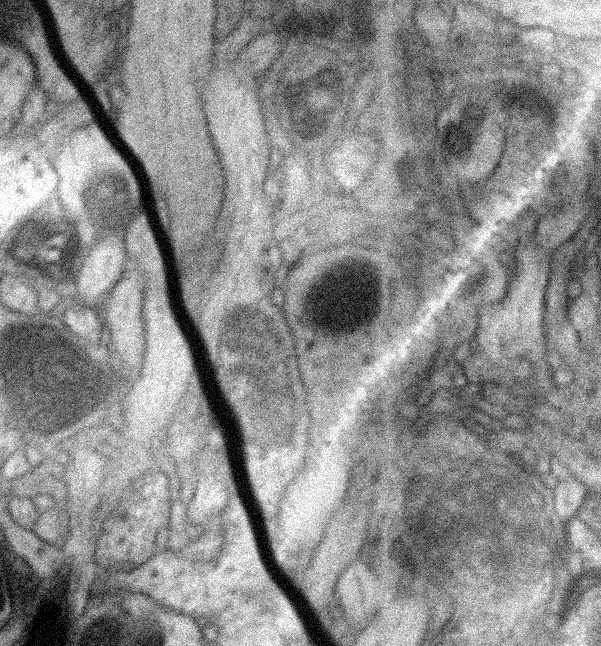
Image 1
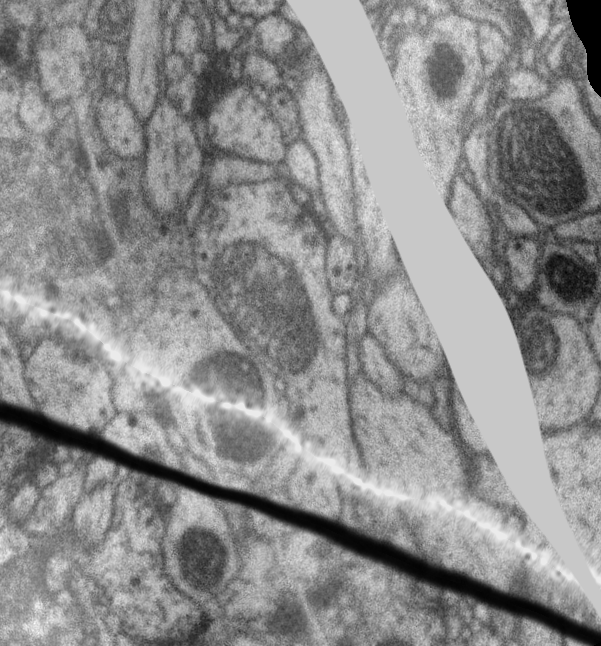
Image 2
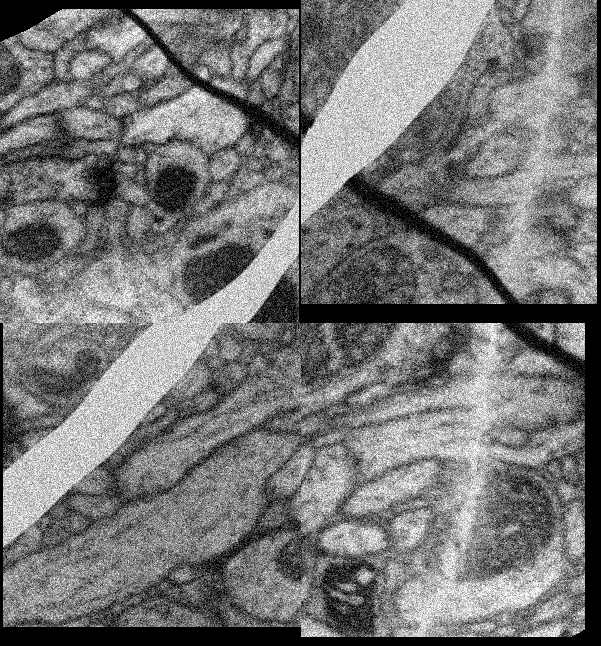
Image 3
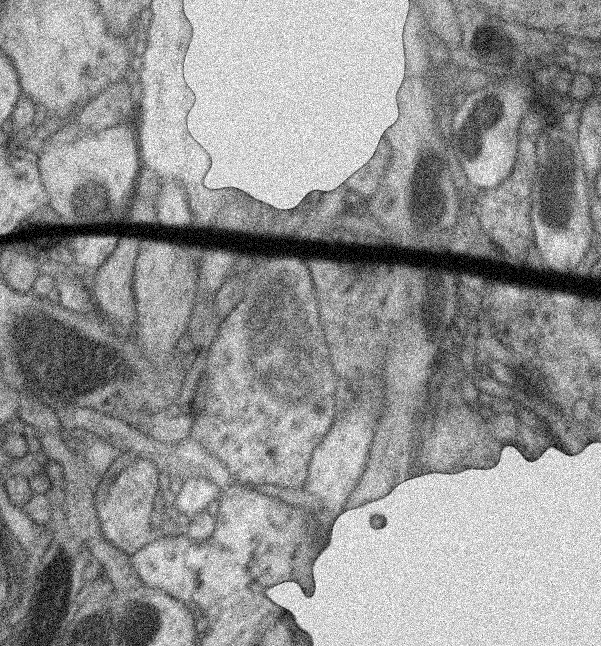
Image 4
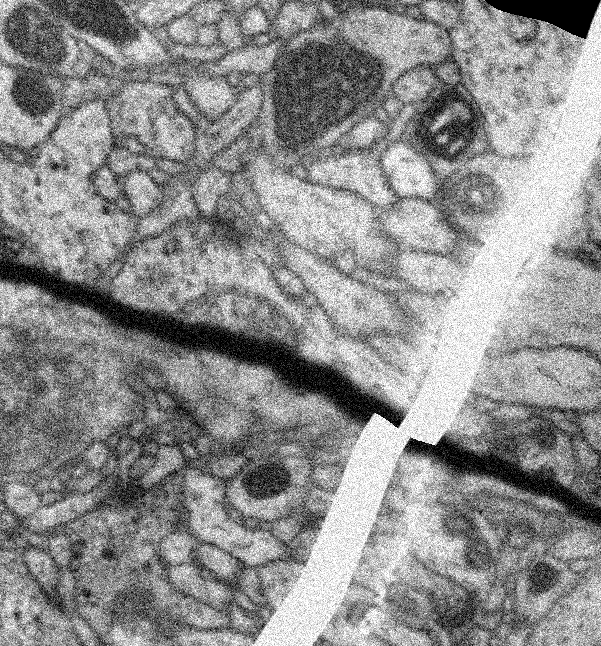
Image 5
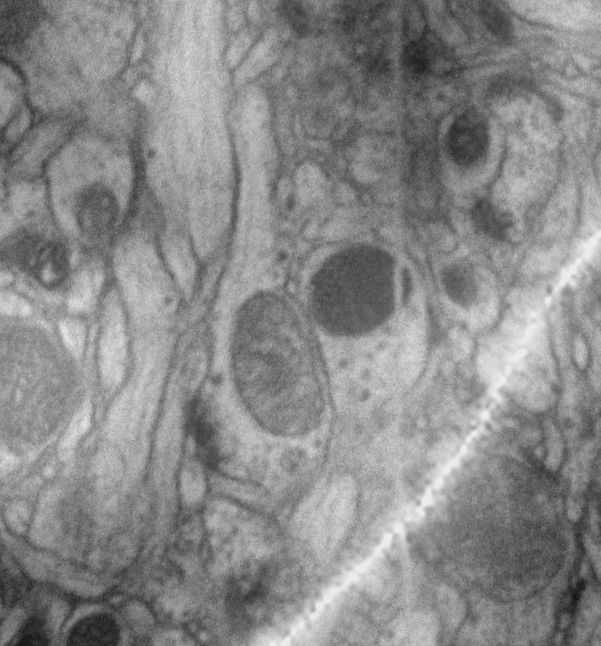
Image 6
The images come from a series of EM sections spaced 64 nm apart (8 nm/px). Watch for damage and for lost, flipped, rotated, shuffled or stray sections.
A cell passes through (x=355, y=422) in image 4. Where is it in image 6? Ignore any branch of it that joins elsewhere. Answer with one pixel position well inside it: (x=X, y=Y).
(x=327, y=514)

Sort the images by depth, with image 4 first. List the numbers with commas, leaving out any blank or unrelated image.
4, 5, 1, 3, 6, 2

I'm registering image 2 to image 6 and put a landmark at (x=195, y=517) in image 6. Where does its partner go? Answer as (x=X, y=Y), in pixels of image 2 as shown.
(x=285, y=129)

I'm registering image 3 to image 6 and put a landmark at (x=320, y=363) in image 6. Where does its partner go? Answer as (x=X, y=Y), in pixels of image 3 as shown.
(x=333, y=272)

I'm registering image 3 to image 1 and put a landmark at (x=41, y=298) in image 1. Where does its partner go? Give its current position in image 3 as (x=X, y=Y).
(x=399, y=580)

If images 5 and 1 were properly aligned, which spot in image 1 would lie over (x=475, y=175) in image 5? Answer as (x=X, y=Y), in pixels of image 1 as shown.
(x=84, y=195)

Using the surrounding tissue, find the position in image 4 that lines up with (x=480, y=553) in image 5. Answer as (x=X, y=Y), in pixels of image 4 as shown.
(x=485, y=111)

